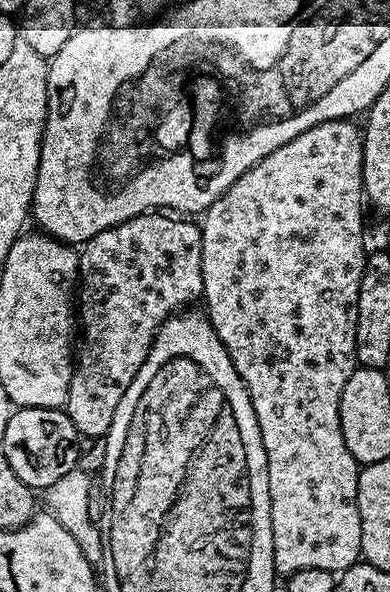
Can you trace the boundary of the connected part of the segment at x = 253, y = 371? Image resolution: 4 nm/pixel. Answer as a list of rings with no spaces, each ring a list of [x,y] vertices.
[[[334,118],[328,122],[317,124],[305,132],[301,132],[301,136],[293,136],[293,140],[289,140],[289,144],[281,144],[281,148],[277,148],[277,152],[269,152],[269,156],[265,156],[265,160],[261,160],[253,168],[249,168],[249,172],[245,172],[240,176],[240,178],[206,210],[201,218],[201,229],[203,232],[203,243],[201,244],[201,268],[203,269],[202,301],[204,303],[207,302],[207,306],[205,305],[206,316],[213,324],[213,328],[217,332],[221,344],[225,344],[225,348],[233,360],[233,368],[237,368],[239,379],[243,381],[244,386],[246,386],[247,394],[251,398],[251,403],[253,404],[253,412],[257,416],[257,424],[261,432],[265,456],[267,457],[269,500],[271,501],[271,527],[273,528],[273,560],[275,561],[275,573],[279,576],[286,576],[298,570],[304,570],[305,568],[325,568],[332,572],[342,572],[356,565],[356,563],[360,561],[363,552],[361,548],[361,512],[357,508],[357,480],[359,479],[361,466],[360,463],[355,461],[355,457],[351,455],[349,448],[345,448],[345,440],[341,432],[341,420],[339,419],[339,405],[341,404],[341,392],[345,388],[345,380],[349,380],[349,376],[357,368],[355,360],[357,296],[361,288],[361,276],[363,275],[363,269],[367,263],[367,255],[369,253],[368,247],[363,247],[363,206],[365,210],[365,195],[363,192],[363,136],[360,127],[358,125],[355,127],[353,123],[354,121],[346,118]]]

